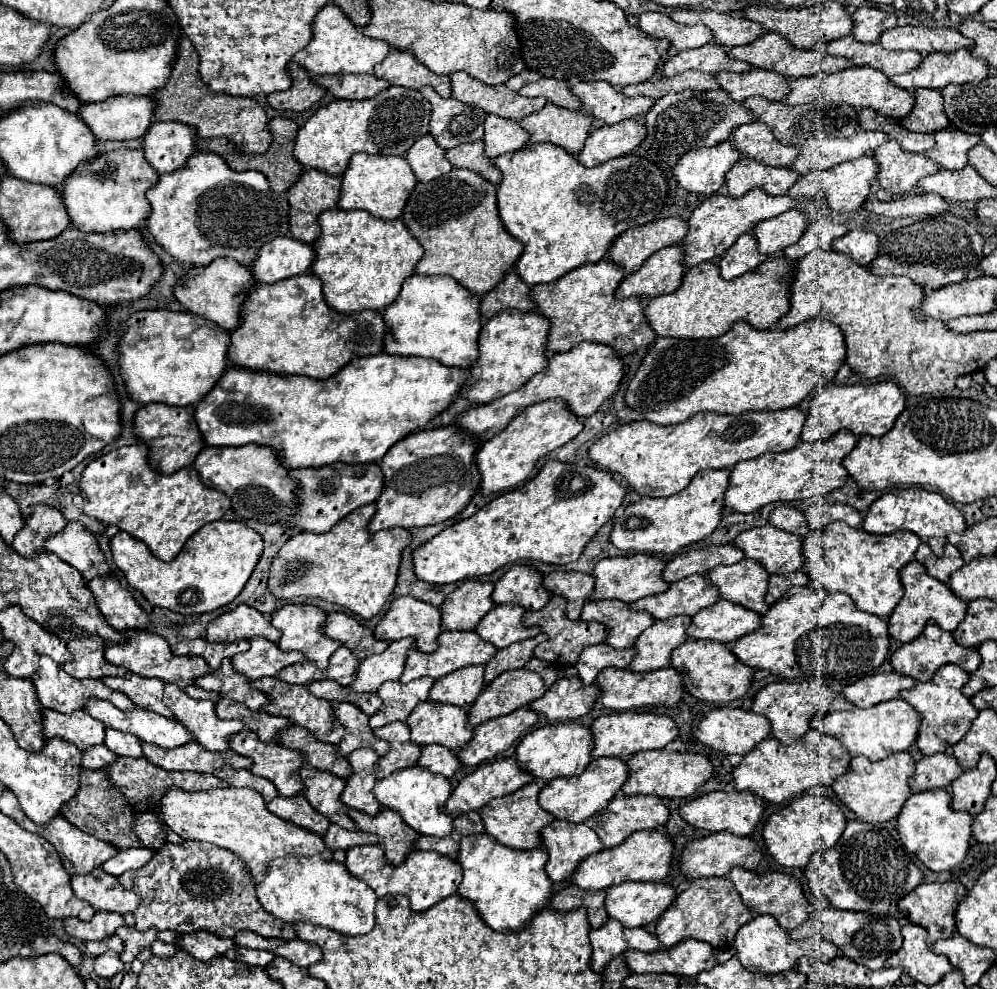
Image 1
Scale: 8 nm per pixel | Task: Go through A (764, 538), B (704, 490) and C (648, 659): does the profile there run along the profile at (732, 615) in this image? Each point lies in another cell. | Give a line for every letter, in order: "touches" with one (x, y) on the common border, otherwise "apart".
A: apart
B: apart
C: touches (687, 628)

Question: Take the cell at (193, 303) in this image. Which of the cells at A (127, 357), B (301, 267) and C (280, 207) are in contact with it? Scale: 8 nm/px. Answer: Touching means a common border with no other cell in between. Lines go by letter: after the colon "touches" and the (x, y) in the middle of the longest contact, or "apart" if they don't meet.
A: touches (206, 318)
B: touches (251, 274)
C: touches (221, 257)

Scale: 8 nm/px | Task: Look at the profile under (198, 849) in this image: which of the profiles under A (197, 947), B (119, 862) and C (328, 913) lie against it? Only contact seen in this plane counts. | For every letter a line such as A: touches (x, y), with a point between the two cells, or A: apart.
A: touches (207, 932)
B: touches (138, 868)
C: touches (266, 910)

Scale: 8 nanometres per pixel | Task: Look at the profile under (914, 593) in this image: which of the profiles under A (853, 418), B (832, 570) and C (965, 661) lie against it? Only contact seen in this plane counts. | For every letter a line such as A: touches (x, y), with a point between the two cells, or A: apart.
A: apart
B: touches (902, 587)
C: touches (925, 627)

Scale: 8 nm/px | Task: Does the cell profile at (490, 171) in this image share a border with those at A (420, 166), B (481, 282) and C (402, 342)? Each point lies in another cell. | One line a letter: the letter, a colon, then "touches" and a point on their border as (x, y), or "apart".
A: touches (447, 159)
B: touches (477, 174)
C: apart

